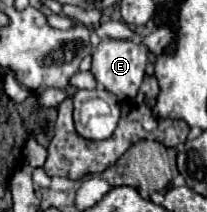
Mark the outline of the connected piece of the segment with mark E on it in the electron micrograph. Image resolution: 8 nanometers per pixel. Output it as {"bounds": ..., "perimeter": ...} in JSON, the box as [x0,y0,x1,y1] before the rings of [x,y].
{"bounds":[91,40,155,98],"perimeter":[[[103,40],[93,52],[91,74],[95,76],[99,86],[103,86],[105,90],[111,90],[113,94],[119,94],[119,98],[135,98],[139,92],[139,86],[145,78],[145,64],[149,60],[155,60],[155,56],[149,54],[141,42],[135,42],[135,40]]]}

